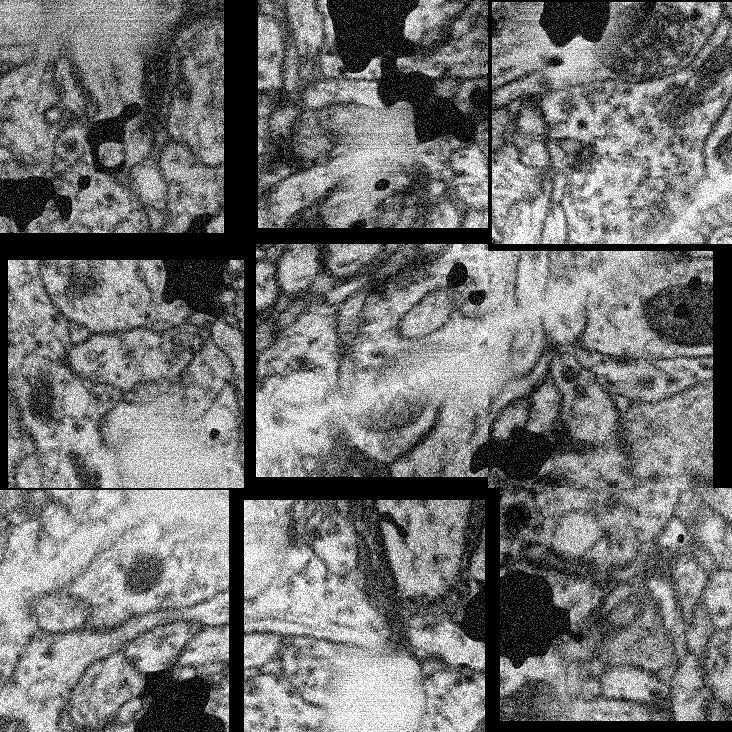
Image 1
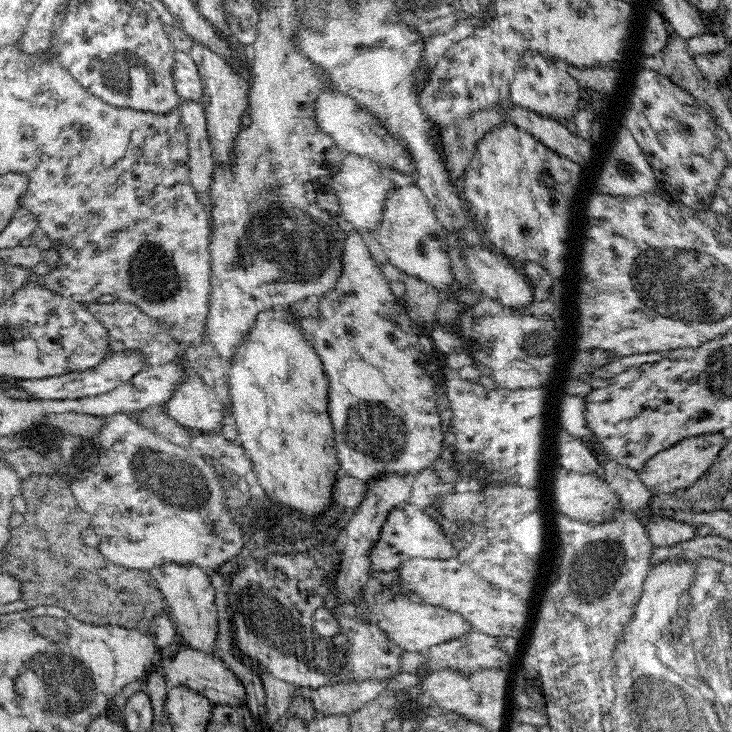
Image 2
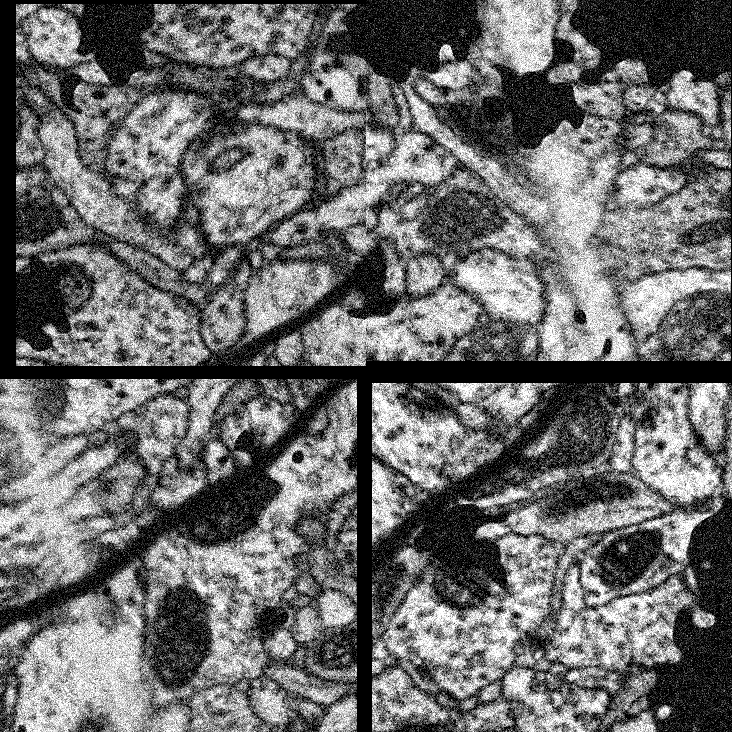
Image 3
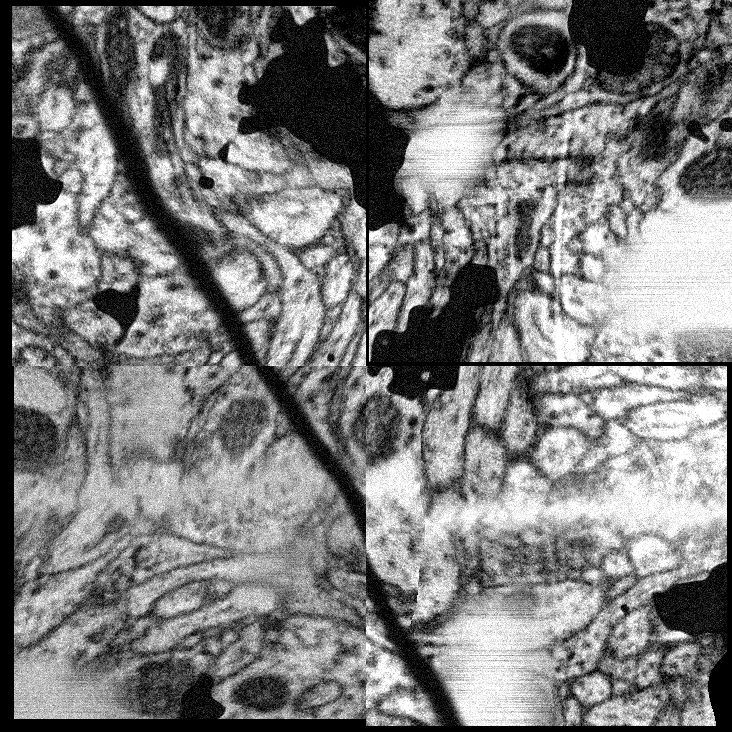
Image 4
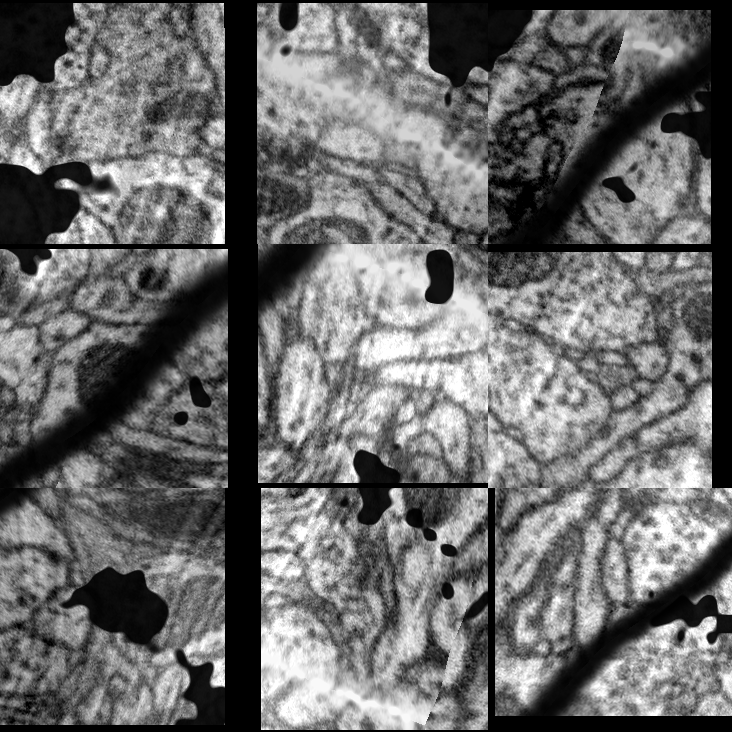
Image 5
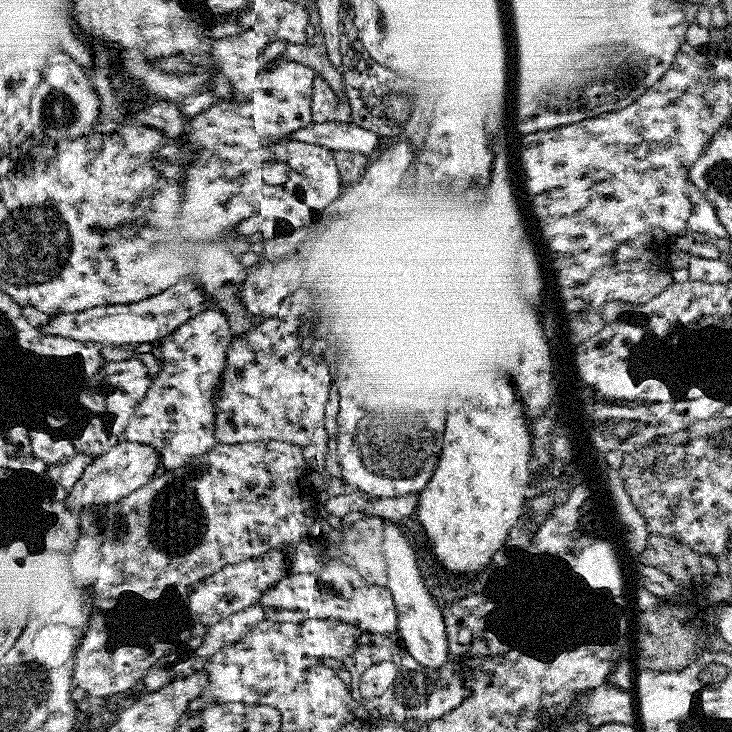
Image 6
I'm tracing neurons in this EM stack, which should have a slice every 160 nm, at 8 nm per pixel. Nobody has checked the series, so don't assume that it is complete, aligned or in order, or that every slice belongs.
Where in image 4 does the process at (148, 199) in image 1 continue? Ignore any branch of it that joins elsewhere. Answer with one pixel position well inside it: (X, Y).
(295, 334)

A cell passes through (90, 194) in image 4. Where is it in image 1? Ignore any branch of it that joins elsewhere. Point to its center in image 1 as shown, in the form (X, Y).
(25, 90)

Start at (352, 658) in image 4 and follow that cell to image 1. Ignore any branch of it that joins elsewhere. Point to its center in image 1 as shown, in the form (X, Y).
(260, 719)

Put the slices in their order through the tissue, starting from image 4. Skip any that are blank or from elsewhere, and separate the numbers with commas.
4, 1, 6, 2, 5, 3

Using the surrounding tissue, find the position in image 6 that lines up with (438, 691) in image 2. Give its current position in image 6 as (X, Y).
(330, 703)

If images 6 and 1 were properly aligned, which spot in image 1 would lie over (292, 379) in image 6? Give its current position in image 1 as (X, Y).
(297, 384)

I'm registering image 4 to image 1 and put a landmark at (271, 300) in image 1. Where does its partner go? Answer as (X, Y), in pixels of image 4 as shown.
(316, 309)

